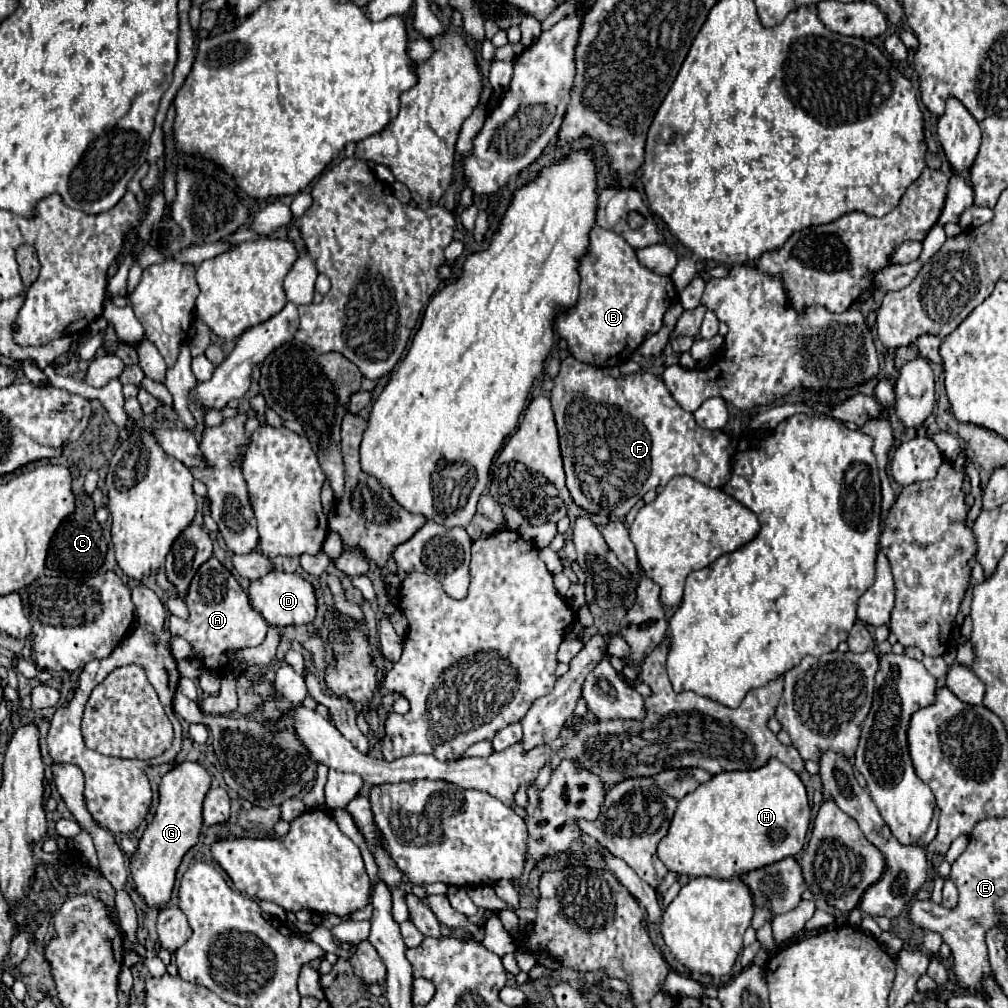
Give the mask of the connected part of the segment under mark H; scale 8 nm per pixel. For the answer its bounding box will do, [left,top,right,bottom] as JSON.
[658,759,810,879]

